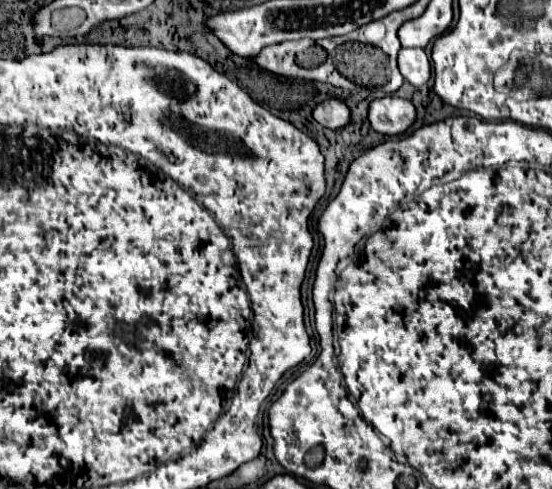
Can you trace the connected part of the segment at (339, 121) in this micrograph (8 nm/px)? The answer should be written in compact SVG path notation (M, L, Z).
M328 97L326 101L322 101L316 109L314 109L314 119L328 127L328 129L342 129L350 123L350 107L346 105L344 99L338 97Z

